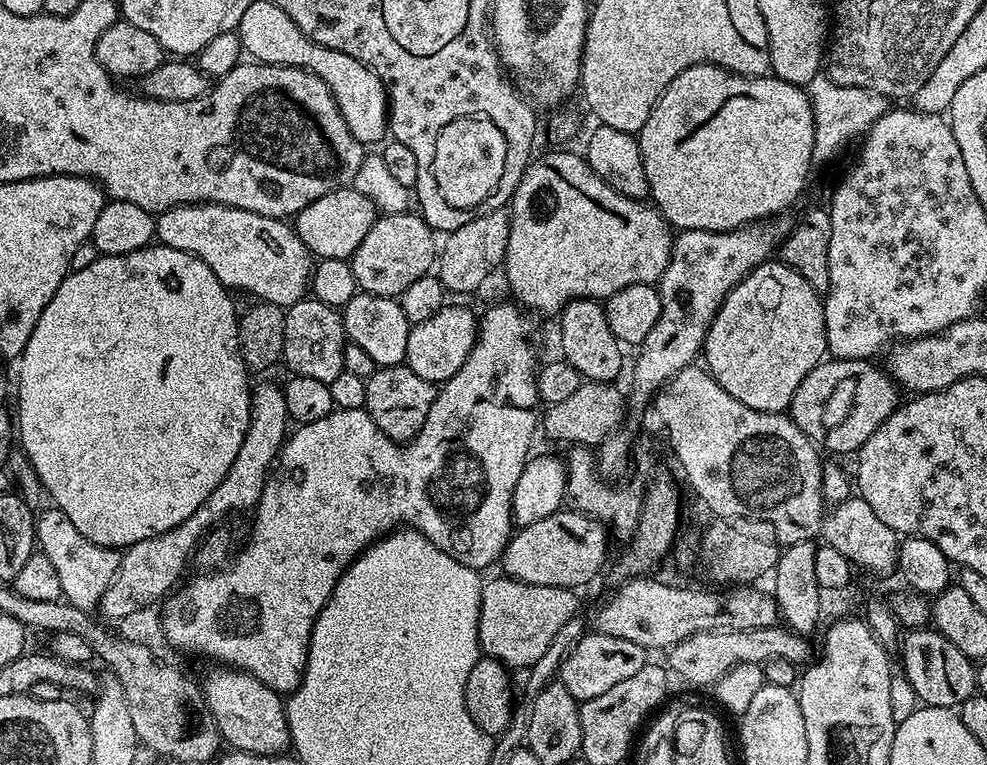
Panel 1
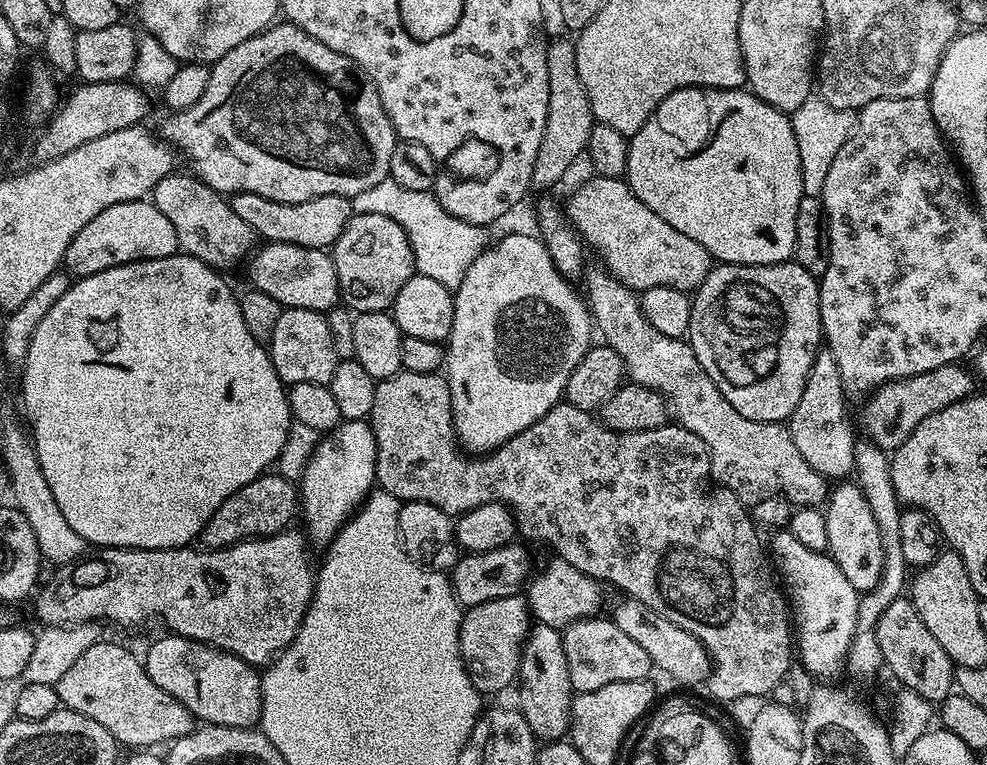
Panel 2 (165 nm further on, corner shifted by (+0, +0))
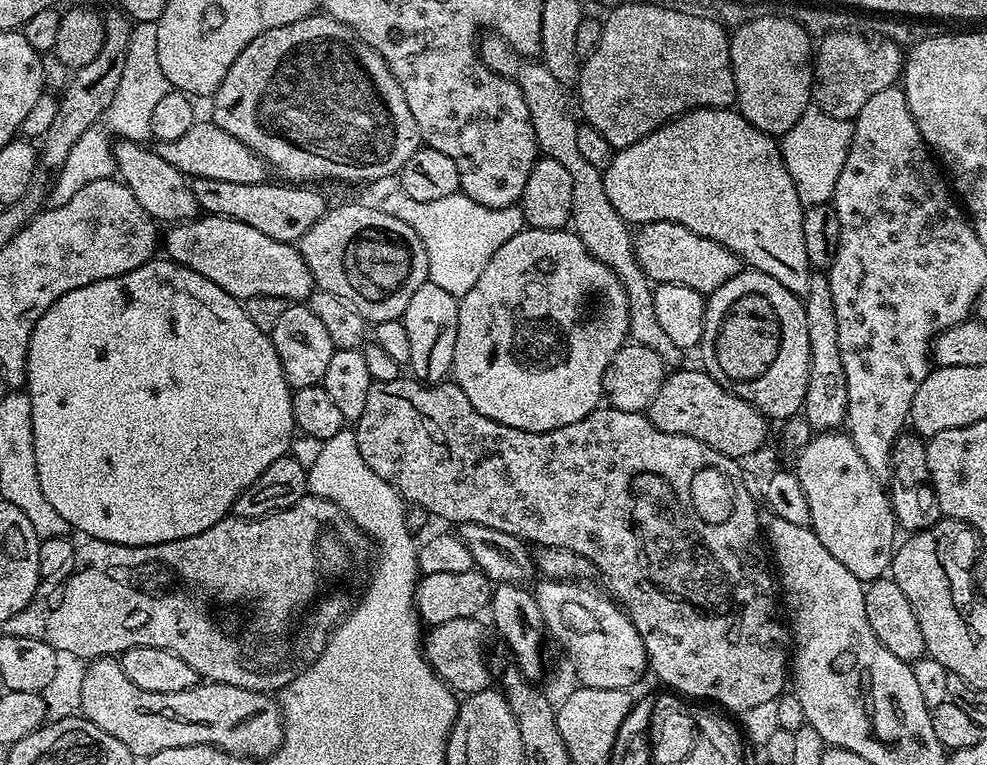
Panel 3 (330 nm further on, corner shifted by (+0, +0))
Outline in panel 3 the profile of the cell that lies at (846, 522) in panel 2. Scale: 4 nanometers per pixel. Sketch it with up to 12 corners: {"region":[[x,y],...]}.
{"region":[[840,430],[794,471],[812,533],[861,582],[892,567],[885,485]]}

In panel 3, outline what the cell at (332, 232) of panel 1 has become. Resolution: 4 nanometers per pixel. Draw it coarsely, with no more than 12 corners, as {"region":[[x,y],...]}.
{"region":[[195,178],[199,211],[296,244],[328,211],[316,186]]}

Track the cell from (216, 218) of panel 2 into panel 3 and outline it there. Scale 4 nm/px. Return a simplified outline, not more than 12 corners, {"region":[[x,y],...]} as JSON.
{"region":[[135,140],[112,145],[119,179],[153,220],[196,219],[184,173]]}

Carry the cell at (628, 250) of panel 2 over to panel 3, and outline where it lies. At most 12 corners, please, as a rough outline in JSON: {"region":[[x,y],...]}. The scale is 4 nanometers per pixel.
{"region":[[665,220],[639,225],[649,281],[705,294],[742,271],[724,244]]}

